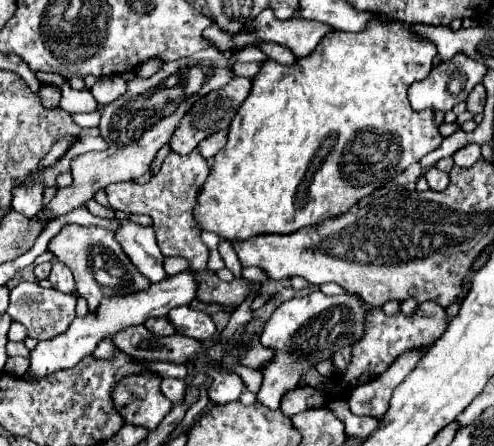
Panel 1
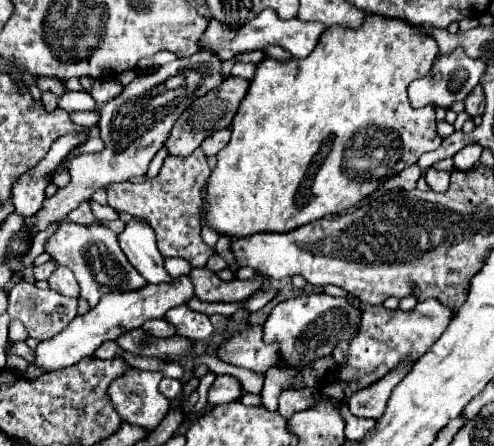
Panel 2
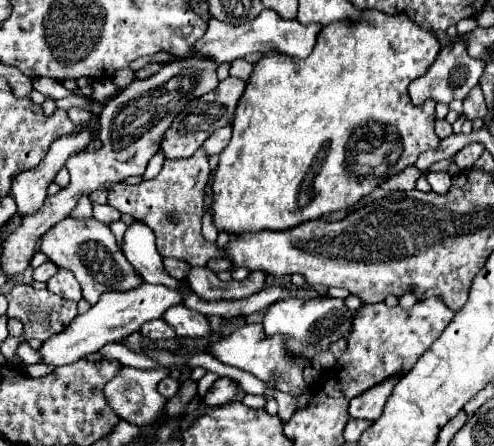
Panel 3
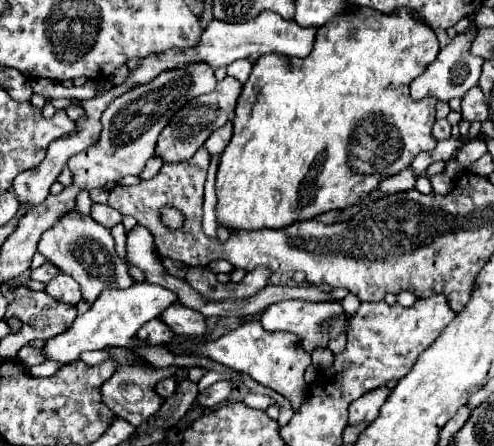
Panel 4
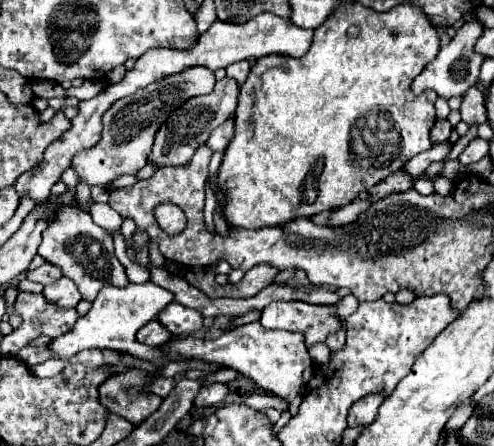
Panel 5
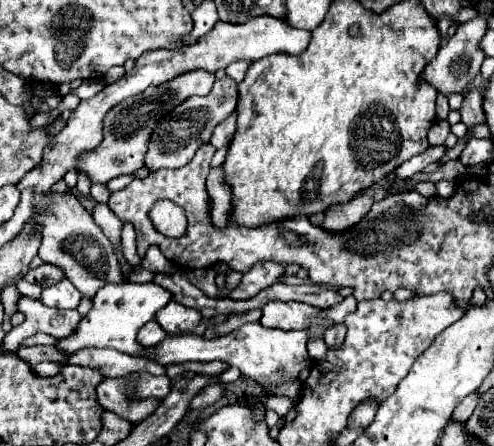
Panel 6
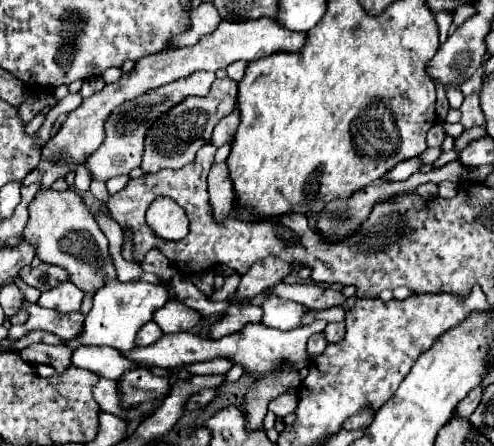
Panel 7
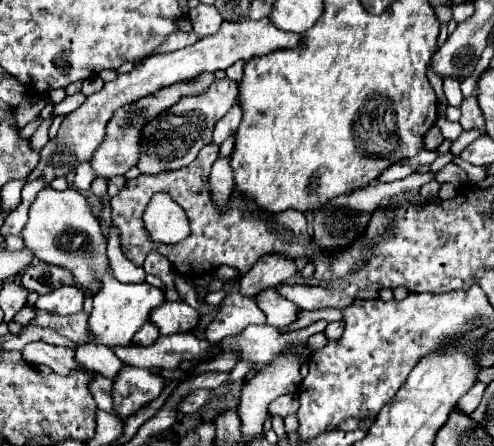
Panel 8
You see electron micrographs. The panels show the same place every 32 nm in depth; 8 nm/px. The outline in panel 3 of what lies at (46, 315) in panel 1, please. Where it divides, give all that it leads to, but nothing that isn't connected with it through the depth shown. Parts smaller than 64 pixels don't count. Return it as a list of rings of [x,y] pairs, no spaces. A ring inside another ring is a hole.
[[[16,284],[10,292],[10,302],[8,302],[8,316],[10,318],[18,318],[24,324],[24,338],[22,340],[14,340],[14,338],[6,338],[6,342],[2,344],[2,354],[6,358],[12,358],[16,352],[16,344],[30,340],[30,338],[38,338],[40,342],[48,340],[50,336],[62,332],[76,316],[76,302],[70,302],[66,298],[54,296],[50,290],[36,290],[30,284]]]

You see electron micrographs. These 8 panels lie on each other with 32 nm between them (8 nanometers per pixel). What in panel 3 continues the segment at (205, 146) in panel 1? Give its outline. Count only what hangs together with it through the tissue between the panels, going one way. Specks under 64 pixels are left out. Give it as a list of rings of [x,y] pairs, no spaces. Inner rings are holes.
[[[230,126],[228,128],[220,128],[208,140],[204,140],[202,148],[206,150],[208,156],[214,156],[214,154],[218,154],[230,142],[230,134],[232,134],[232,128]]]

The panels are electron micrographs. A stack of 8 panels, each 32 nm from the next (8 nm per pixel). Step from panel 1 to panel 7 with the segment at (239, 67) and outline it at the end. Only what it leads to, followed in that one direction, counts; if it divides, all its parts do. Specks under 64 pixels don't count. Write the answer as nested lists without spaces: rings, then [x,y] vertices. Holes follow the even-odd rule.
[[[236,62],[236,64],[230,64],[228,68],[226,68],[226,72],[228,72],[228,78],[232,78],[232,80],[236,80],[236,82],[240,82],[242,80],[242,76],[244,76],[244,72],[246,72],[246,66],[248,66],[248,62]]]

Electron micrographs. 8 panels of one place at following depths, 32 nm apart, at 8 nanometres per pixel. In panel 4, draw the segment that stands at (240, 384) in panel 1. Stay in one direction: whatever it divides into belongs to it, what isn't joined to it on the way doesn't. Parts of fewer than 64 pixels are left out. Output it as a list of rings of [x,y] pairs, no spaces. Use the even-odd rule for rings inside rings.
[[[220,380],[216,384],[212,384],[206,392],[198,394],[198,404],[206,406],[206,408],[214,408],[224,404],[232,394],[232,382],[230,380]]]

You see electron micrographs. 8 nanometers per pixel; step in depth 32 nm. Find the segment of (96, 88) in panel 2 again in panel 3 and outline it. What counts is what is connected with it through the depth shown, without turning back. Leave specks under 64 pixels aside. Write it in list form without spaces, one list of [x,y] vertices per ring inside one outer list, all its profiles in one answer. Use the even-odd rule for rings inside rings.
[[[94,80],[92,82],[92,98],[96,102],[104,102],[106,98],[112,98],[120,92],[120,88],[112,80]]]

